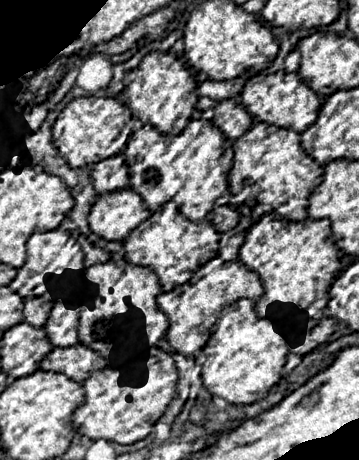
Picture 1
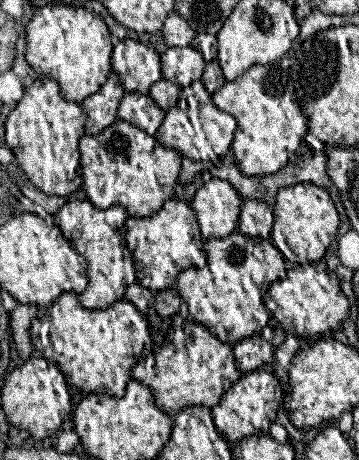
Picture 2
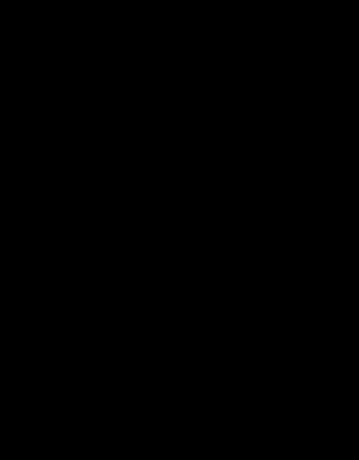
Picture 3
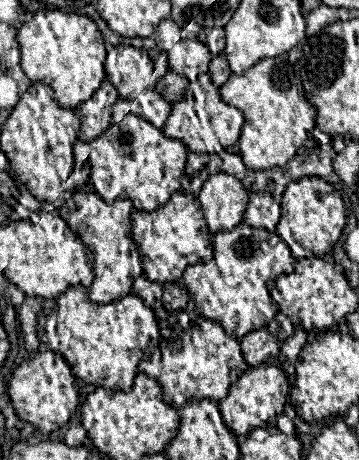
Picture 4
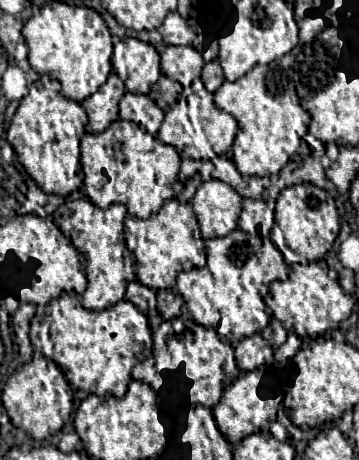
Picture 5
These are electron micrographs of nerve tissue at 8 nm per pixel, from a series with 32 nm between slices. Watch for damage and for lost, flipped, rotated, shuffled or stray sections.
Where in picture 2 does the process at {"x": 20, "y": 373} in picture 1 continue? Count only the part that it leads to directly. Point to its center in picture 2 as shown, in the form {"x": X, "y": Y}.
{"x": 139, "y": 66}

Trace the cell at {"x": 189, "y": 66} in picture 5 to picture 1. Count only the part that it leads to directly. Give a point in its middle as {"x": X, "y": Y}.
{"x": 4, "y": 307}

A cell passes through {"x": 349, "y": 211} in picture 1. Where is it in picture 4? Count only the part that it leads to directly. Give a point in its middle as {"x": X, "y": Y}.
{"x": 127, "y": 426}

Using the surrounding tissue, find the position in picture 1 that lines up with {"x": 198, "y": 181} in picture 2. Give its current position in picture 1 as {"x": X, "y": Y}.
{"x": 100, "y": 243}

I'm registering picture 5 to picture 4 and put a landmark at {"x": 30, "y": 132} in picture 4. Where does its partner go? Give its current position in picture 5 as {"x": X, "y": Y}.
{"x": 37, "y": 126}

